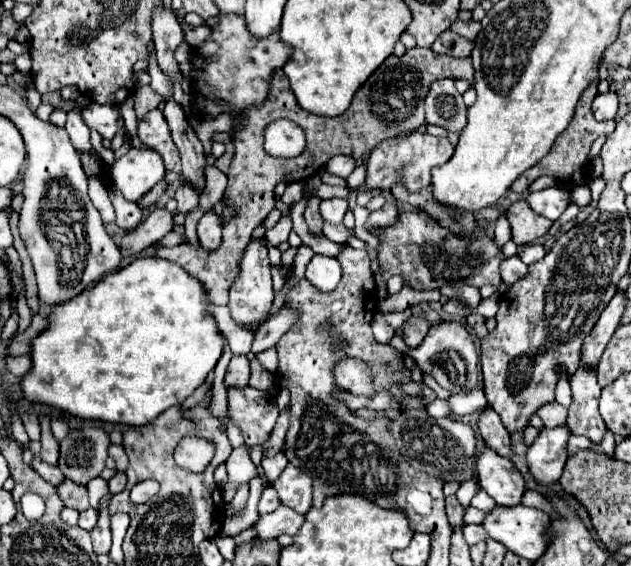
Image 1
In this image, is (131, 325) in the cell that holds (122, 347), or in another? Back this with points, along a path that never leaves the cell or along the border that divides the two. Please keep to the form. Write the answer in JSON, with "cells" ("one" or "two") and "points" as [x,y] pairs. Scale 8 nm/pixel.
{"cells":"one","points":[[135,340]]}

